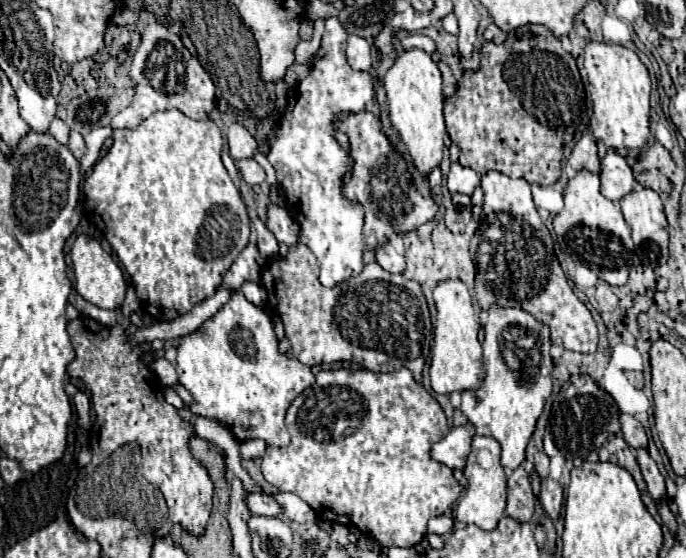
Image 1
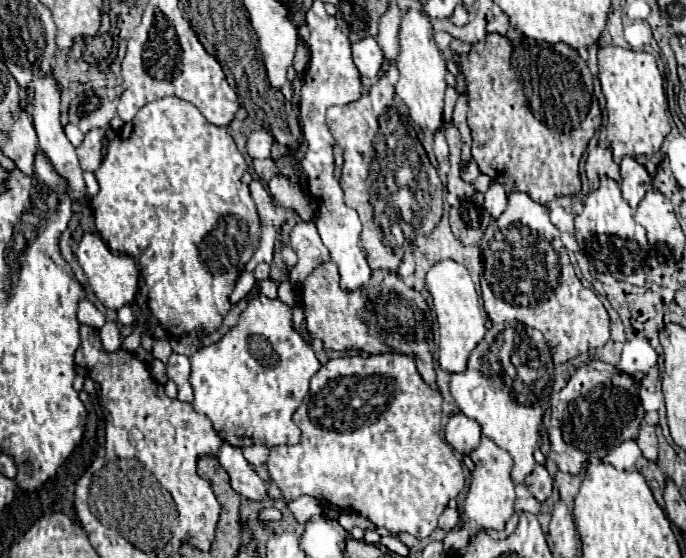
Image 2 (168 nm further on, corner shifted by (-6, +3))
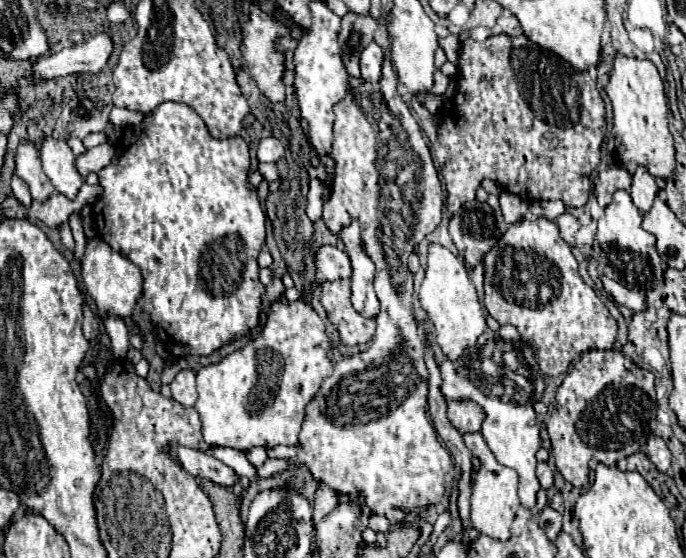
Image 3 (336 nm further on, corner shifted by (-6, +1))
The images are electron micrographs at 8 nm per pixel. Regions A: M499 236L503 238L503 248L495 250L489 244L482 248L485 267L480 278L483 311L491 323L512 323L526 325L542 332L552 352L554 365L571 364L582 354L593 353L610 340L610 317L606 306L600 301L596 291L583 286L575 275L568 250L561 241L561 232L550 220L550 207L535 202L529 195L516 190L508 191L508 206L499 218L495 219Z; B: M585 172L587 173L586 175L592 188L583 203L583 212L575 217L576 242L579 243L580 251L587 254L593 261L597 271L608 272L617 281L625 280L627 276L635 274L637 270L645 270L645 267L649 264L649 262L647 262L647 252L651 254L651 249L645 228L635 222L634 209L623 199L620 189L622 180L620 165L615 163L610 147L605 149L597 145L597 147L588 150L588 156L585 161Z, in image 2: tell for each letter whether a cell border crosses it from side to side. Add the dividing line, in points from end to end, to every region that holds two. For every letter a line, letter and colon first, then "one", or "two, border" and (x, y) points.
A: one
B: two, border (619, 183), (611, 177), (605, 176), (596, 188), (591, 188)

